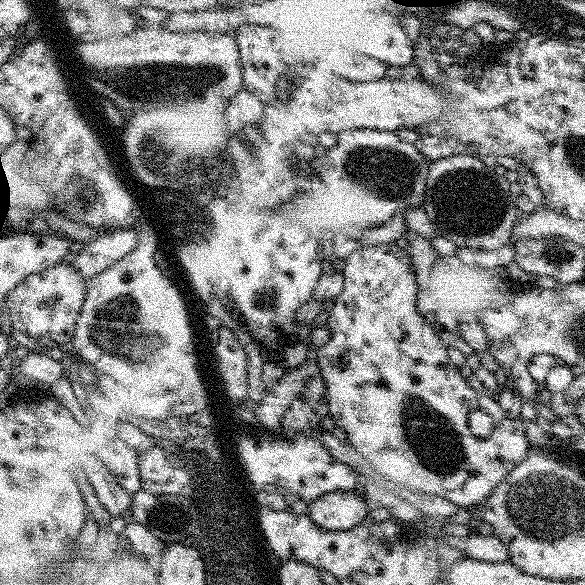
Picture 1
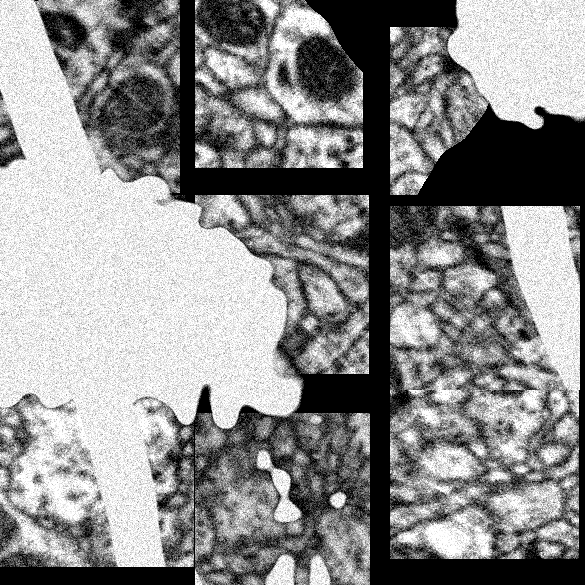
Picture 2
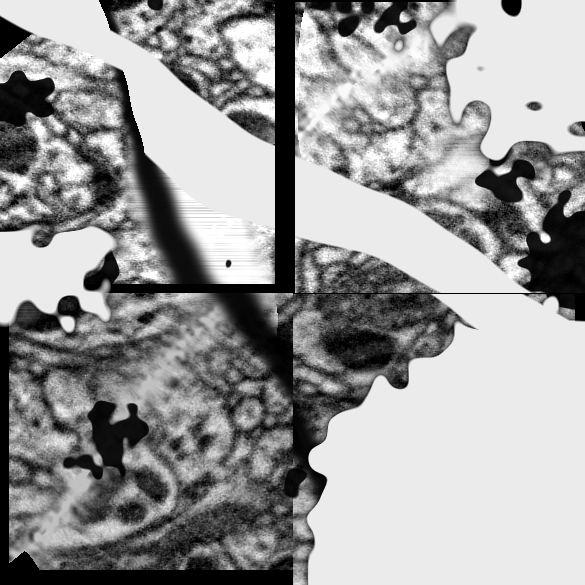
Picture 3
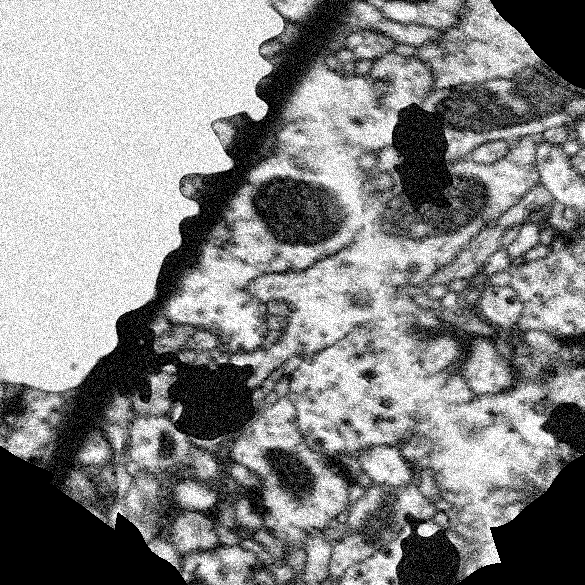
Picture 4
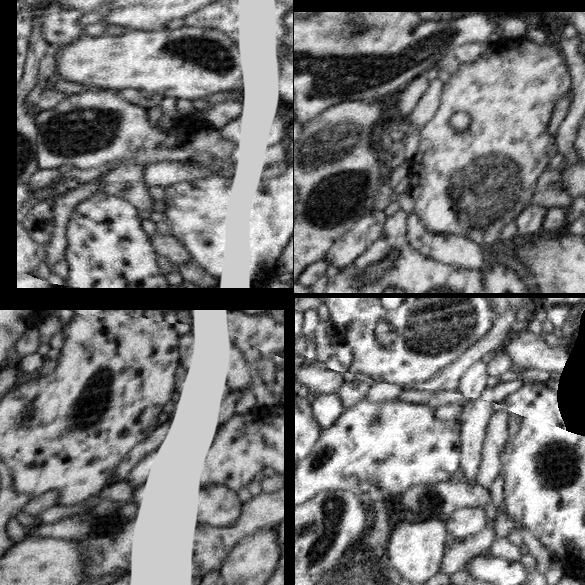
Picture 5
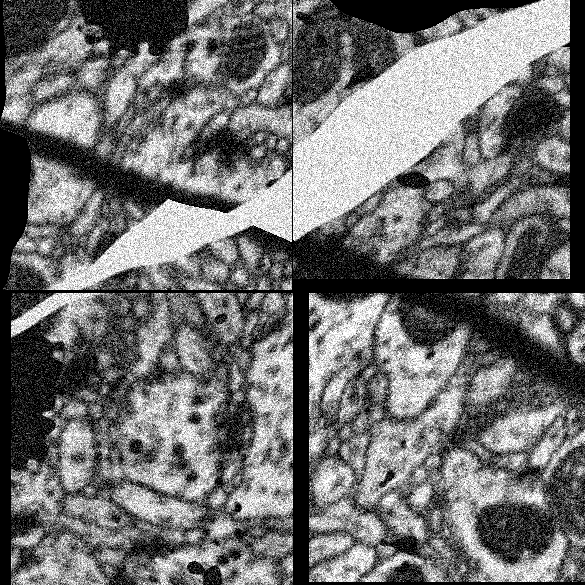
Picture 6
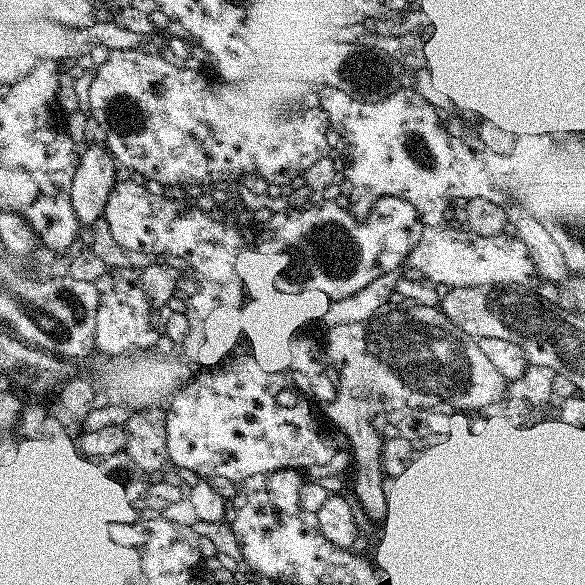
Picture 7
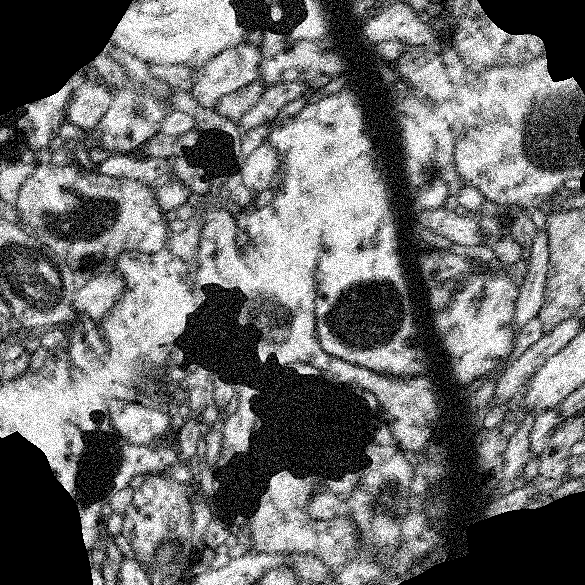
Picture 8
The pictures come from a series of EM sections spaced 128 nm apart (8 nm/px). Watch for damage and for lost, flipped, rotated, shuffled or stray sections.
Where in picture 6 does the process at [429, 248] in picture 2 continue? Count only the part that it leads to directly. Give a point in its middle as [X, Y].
[269, 93]

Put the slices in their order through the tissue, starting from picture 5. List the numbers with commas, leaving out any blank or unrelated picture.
5, 1, 3, 7, 4, 8, 6, 2

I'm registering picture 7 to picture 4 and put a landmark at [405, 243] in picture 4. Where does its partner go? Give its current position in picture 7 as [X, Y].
[372, 358]

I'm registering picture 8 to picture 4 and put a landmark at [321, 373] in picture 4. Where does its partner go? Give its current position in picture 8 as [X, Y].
[179, 290]

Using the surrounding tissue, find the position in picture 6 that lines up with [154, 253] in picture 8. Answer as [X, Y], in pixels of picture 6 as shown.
[466, 445]

